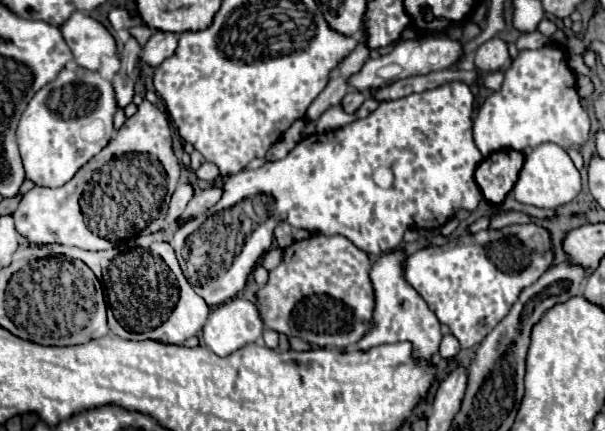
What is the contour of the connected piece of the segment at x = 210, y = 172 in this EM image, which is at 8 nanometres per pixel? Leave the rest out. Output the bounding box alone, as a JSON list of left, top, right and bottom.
[195,163,219,181]

